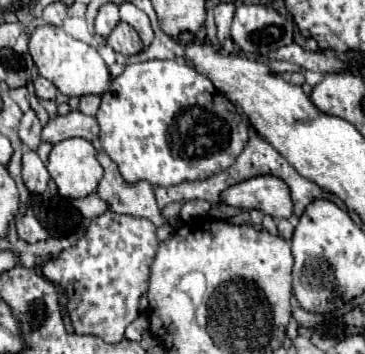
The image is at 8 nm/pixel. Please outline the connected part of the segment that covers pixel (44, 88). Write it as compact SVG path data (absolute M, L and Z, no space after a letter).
M37 76L37 80L35 80L35 94L37 94L39 100L55 100L57 88L49 80L45 80L43 76Z

